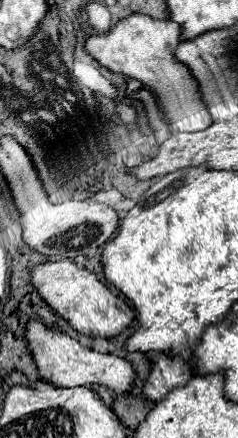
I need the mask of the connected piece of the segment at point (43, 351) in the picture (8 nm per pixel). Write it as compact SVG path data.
M29 320L25 326L25 334L23 340L27 344L27 350L39 370L41 380L57 386L57 388L75 388L75 386L91 386L91 384L101 384L107 386L109 390L123 394L129 390L135 372L131 368L131 364L119 356L111 356L111 354L101 354L95 352L91 348L81 346L75 338L53 330L49 326L45 326L39 320Z

